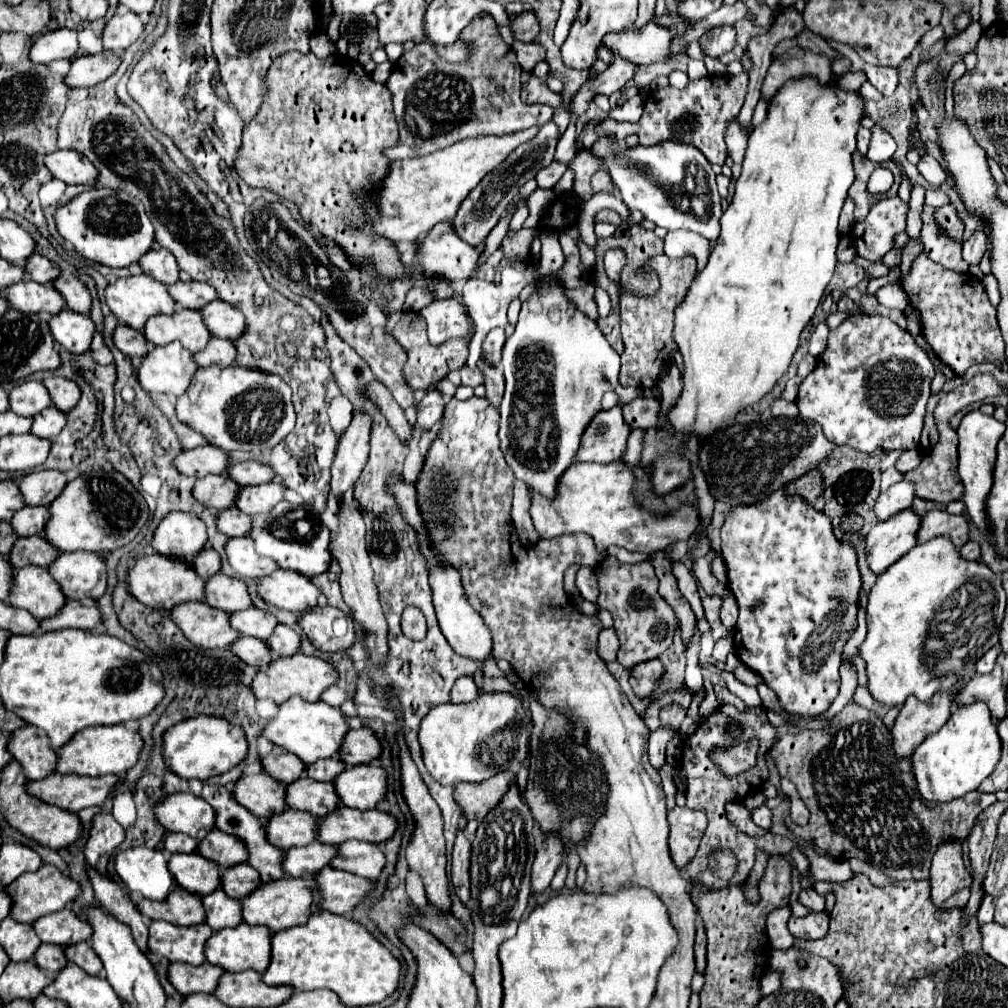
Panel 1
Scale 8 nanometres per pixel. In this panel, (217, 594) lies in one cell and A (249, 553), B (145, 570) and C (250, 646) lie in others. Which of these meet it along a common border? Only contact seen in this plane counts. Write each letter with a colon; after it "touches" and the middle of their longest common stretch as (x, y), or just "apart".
A: touches (238, 577)
B: touches (203, 590)
C: apart

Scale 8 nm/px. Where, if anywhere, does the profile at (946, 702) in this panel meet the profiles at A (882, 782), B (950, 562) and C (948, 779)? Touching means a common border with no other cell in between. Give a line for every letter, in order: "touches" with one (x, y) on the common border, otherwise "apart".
A: touches (892, 748)
B: touches (922, 700)
C: touches (934, 732)

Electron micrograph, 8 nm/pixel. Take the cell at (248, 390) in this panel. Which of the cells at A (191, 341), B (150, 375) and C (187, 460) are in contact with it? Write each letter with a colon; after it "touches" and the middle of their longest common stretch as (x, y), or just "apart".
A: apart
B: touches (188, 386)
C: touches (216, 446)

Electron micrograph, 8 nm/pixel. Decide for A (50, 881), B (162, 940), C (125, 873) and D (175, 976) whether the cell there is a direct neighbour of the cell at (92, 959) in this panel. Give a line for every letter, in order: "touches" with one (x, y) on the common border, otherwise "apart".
A: apart
B: apart
C: apart
D: apart

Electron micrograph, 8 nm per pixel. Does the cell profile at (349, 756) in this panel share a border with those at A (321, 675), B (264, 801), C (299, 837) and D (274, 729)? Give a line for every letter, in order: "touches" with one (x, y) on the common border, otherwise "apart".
A: apart
B: apart
C: apart
D: touches (342, 742)

